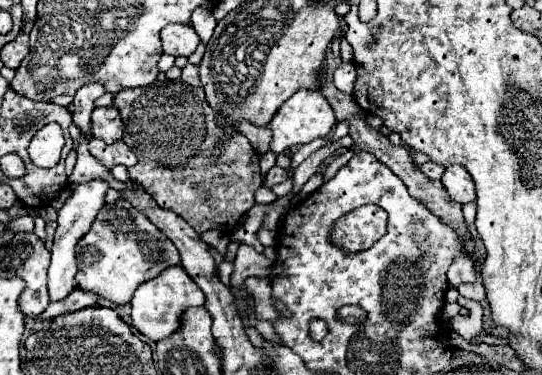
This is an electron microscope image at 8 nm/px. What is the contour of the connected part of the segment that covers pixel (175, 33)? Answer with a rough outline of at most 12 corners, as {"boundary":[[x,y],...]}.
{"boundary":[[183,25],[161,31],[163,53],[189,57],[199,43],[183,43]]}

